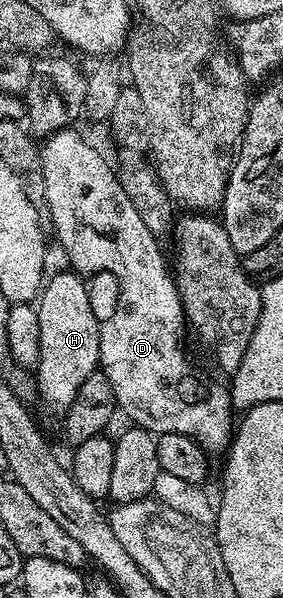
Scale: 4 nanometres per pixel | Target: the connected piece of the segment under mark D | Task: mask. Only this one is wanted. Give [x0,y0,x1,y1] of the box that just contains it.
[39,127,237,454]

